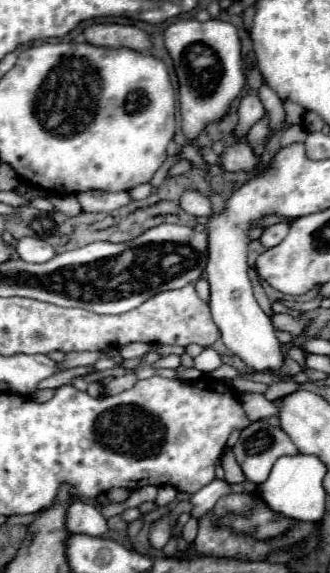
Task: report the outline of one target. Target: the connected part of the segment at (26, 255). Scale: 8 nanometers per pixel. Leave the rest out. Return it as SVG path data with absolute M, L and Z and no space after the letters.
M38 237L18 239L16 251L18 251L18 257L26 263L46 263L56 255L54 247L50 247L50 243L46 243L44 239L38 239Z

